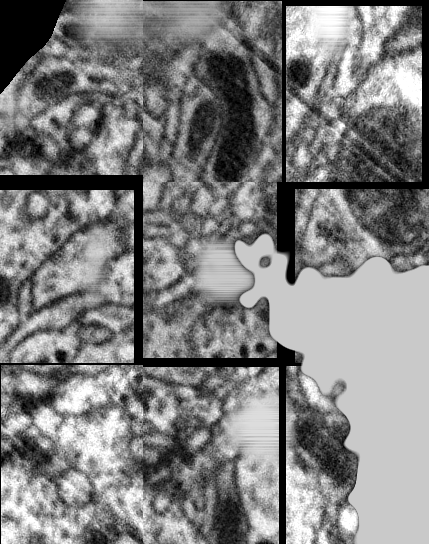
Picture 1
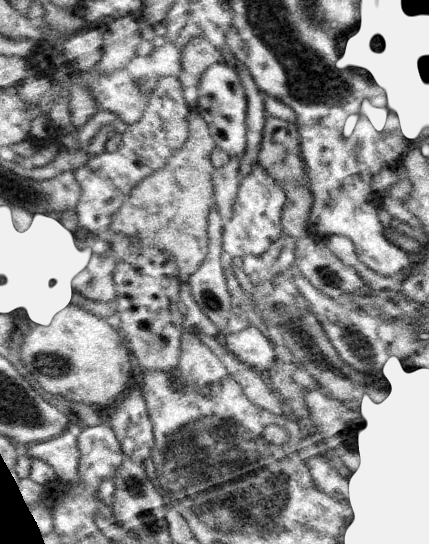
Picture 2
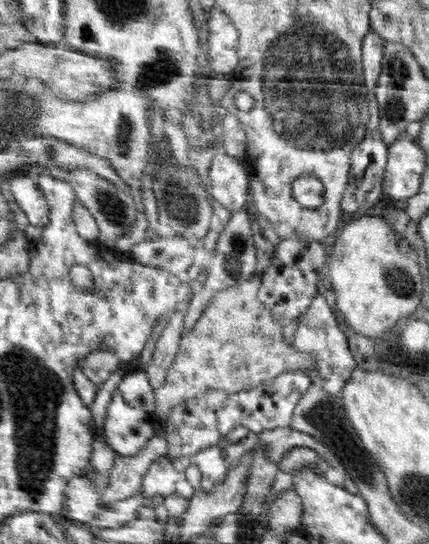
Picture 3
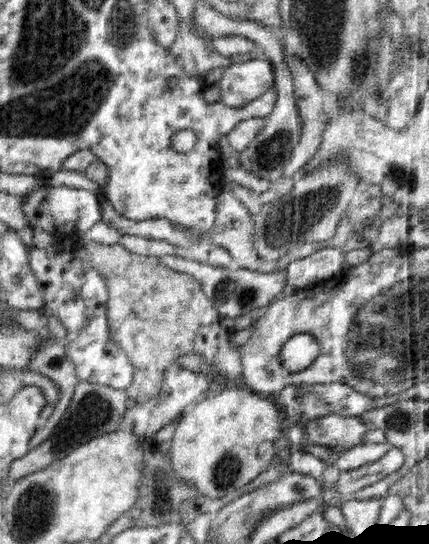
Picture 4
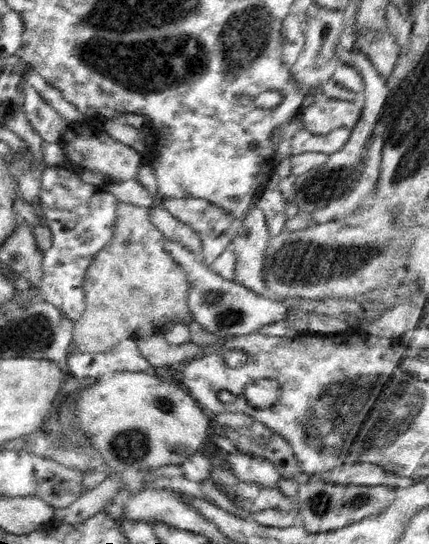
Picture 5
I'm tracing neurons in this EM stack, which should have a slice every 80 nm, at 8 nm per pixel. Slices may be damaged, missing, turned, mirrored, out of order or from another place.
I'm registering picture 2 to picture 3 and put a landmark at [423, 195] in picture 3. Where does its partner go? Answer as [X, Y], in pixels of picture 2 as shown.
[73, 439]

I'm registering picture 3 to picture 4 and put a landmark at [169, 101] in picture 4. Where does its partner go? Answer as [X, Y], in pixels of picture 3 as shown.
[45, 282]

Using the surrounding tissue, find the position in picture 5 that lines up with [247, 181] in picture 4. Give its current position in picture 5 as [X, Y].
[281, 202]

